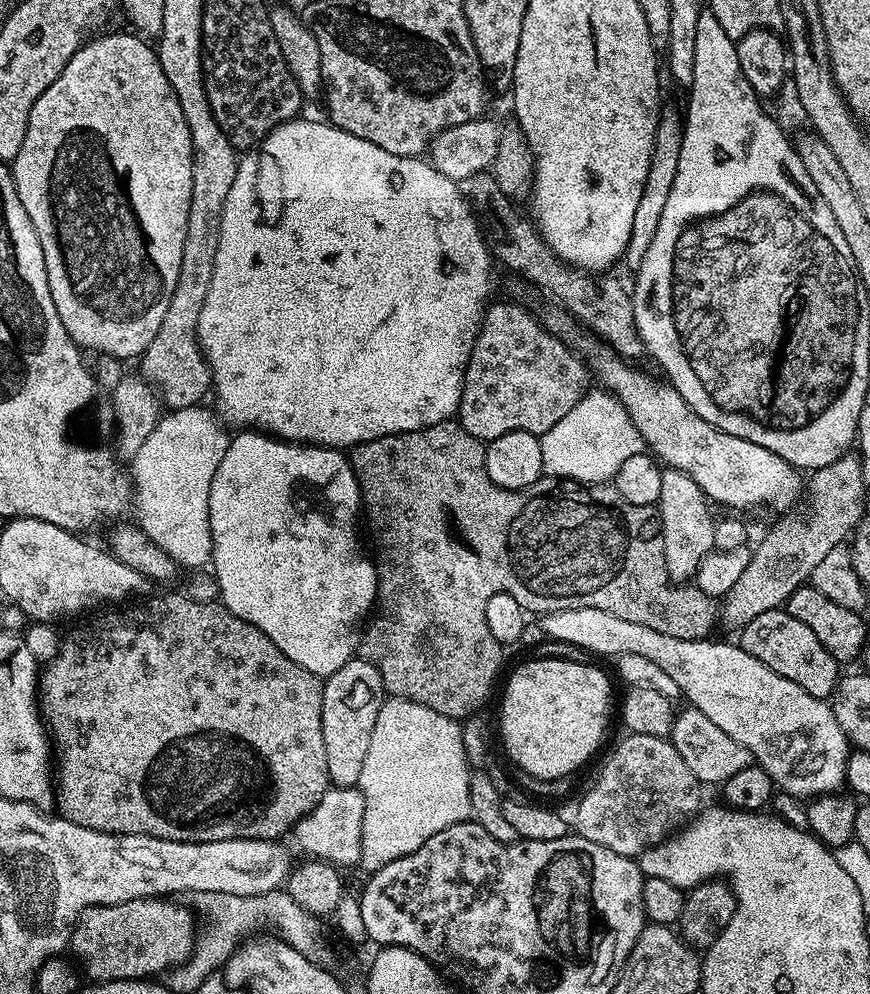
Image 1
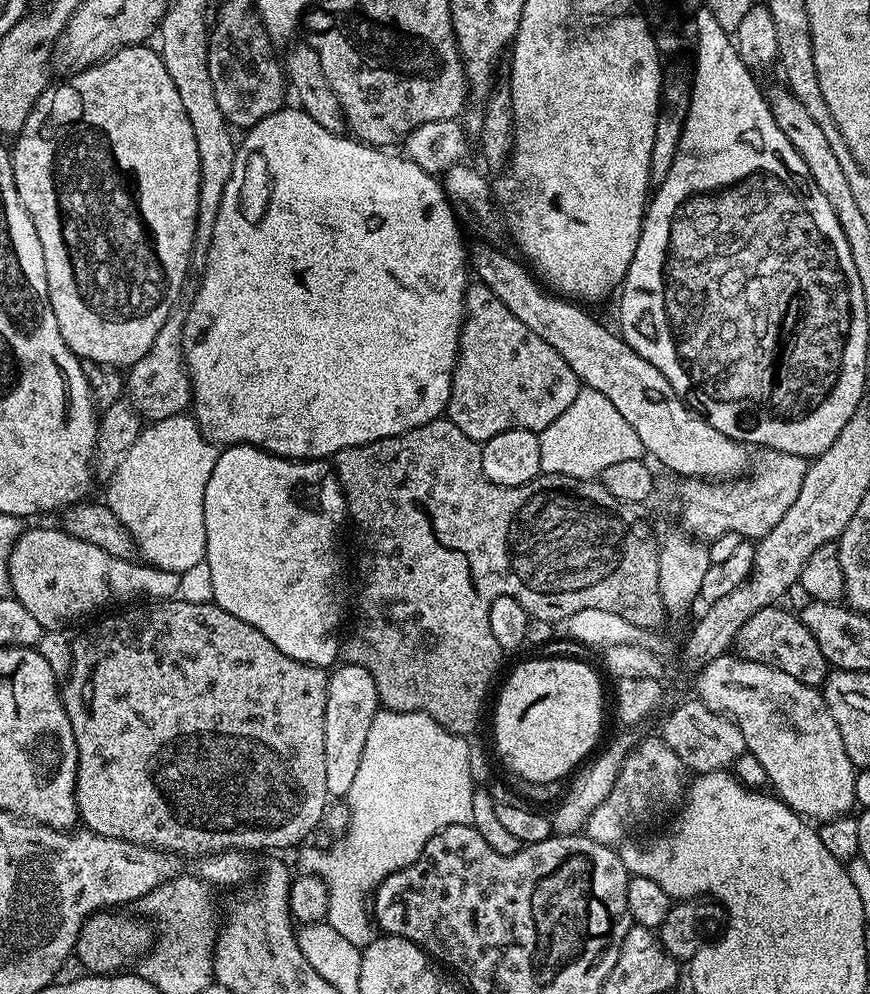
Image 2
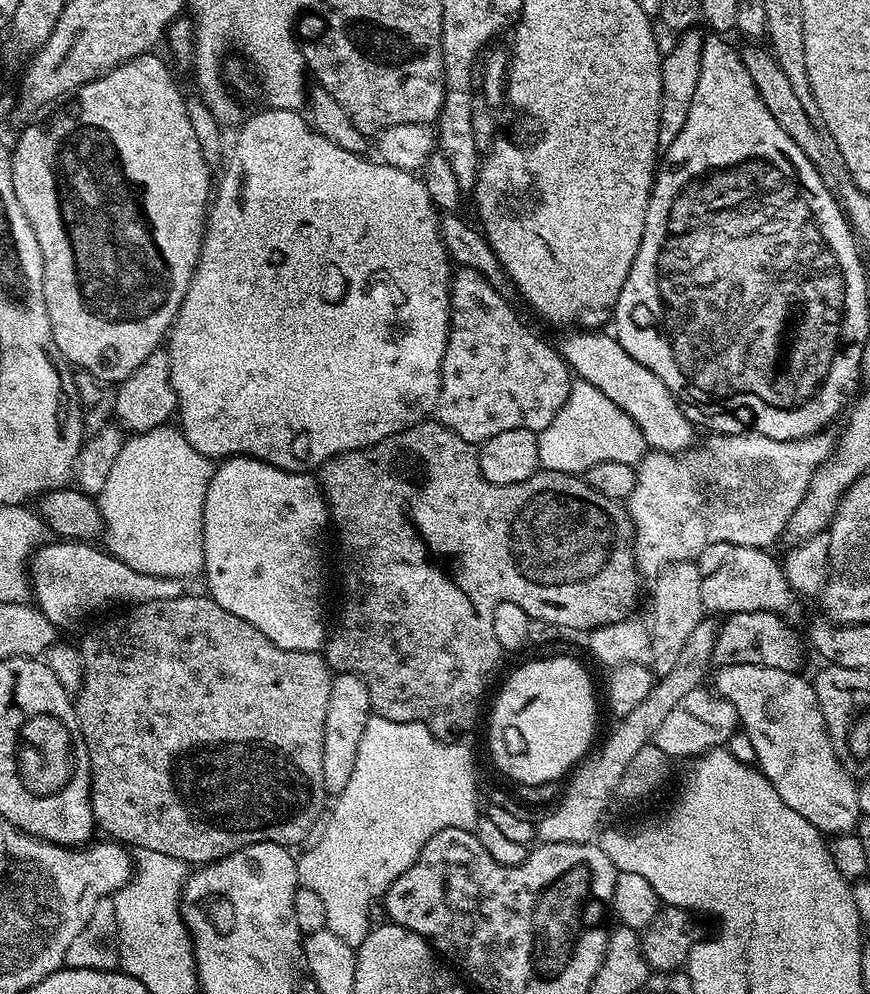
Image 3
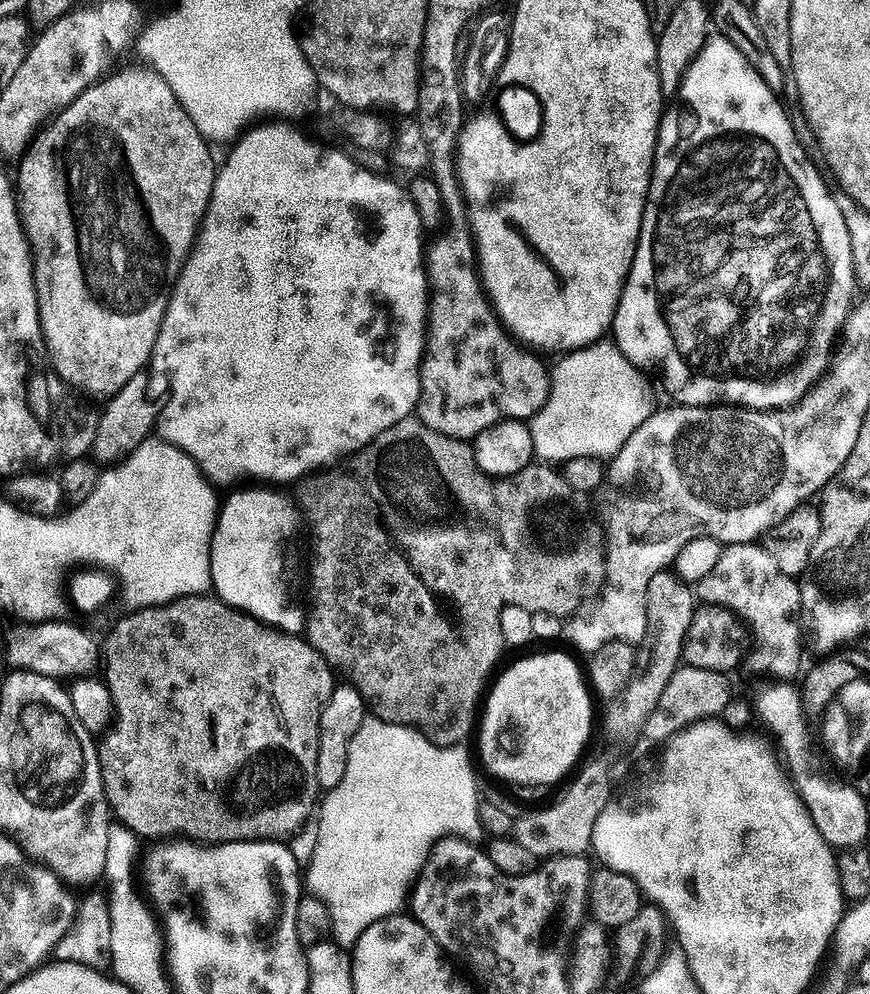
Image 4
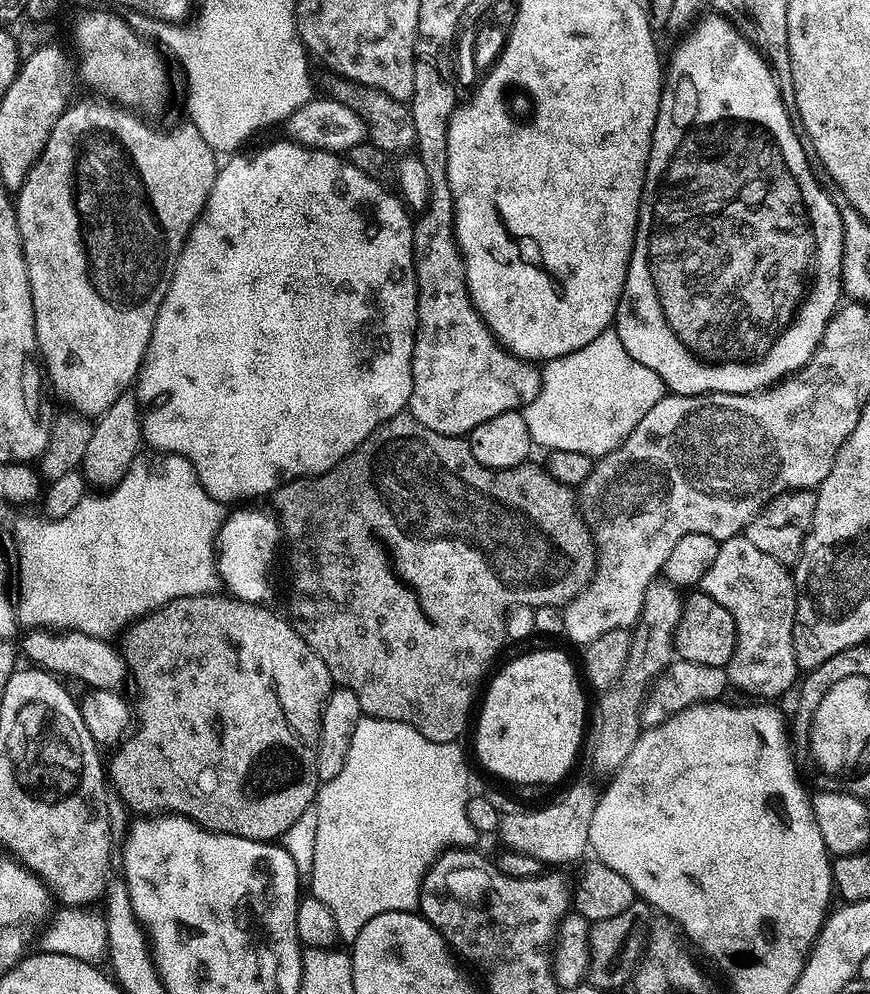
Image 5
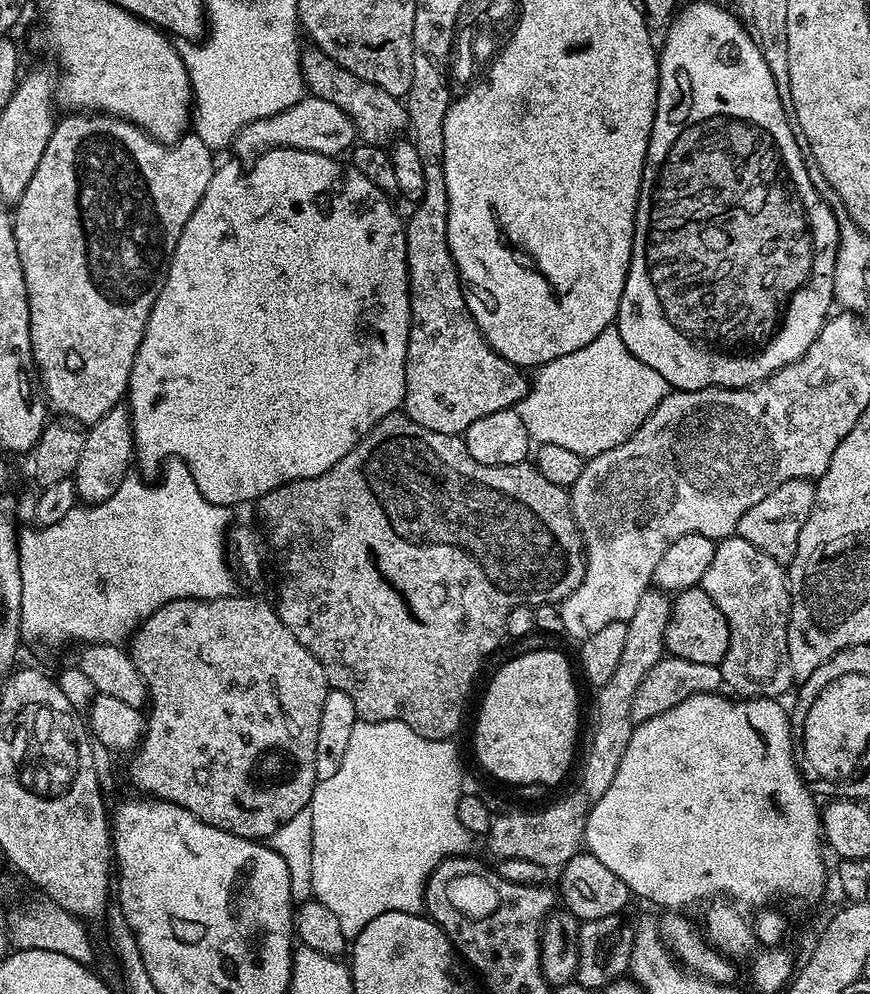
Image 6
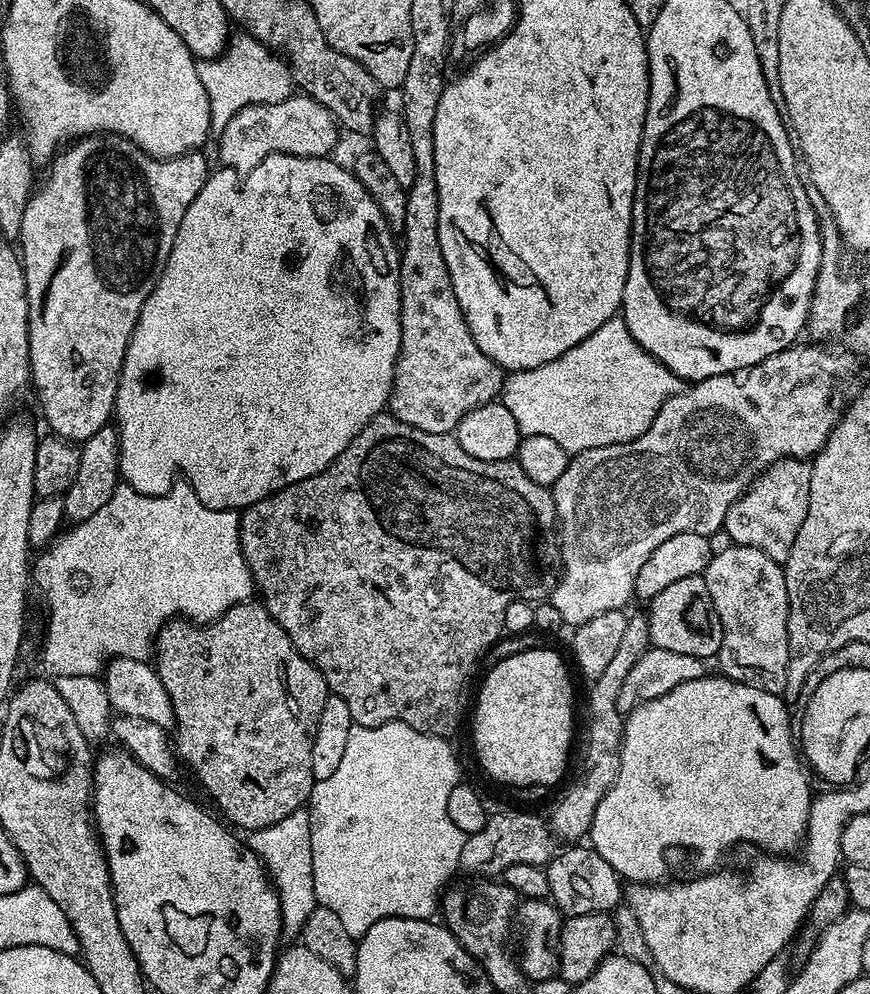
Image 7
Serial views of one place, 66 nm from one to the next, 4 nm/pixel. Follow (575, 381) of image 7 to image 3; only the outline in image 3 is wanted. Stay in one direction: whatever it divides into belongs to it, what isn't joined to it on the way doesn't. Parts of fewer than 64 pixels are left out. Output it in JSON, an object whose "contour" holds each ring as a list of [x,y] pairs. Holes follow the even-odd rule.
{"contour":[[[576,382],[569,387],[568,397],[563,406],[550,422],[550,426],[546,426],[543,432],[539,433],[538,439],[540,441],[540,468],[550,472],[584,474],[590,466],[598,462],[622,462],[634,466],[639,463],[646,451],[644,435],[636,429],[636,423],[610,398],[606,398],[602,390],[585,382]]]}

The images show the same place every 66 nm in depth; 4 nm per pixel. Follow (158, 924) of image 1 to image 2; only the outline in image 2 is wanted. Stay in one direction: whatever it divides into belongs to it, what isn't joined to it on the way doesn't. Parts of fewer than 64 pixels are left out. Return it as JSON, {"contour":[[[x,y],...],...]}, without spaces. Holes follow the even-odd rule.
{"contour":[[[101,910],[89,916],[88,921],[82,926],[82,930],[76,939],[74,949],[75,959],[80,959],[80,964],[85,973],[94,976],[110,976],[113,974],[123,973],[125,970],[131,969],[133,965],[144,959],[151,951],[154,945],[154,928],[147,919],[141,918],[139,915],[127,916],[124,910]]]}

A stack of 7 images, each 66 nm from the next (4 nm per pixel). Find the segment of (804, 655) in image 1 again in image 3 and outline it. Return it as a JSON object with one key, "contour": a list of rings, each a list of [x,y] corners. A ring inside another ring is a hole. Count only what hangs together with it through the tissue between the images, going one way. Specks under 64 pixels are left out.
{"contour":[[[733,612],[716,630],[716,641],[712,651],[712,664],[720,668],[761,664],[778,670],[797,672],[804,664],[805,641],[784,621],[783,615],[774,612]]]}

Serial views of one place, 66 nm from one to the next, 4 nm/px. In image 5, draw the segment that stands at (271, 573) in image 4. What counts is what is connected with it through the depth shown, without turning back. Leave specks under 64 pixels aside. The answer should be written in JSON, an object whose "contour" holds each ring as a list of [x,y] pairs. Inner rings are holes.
{"contour":[[[244,506],[241,512],[229,511],[220,527],[219,537],[214,545],[216,550],[216,570],[220,573],[223,587],[239,600],[263,601],[268,592],[268,563],[276,552],[278,524],[271,515],[251,512]]]}

